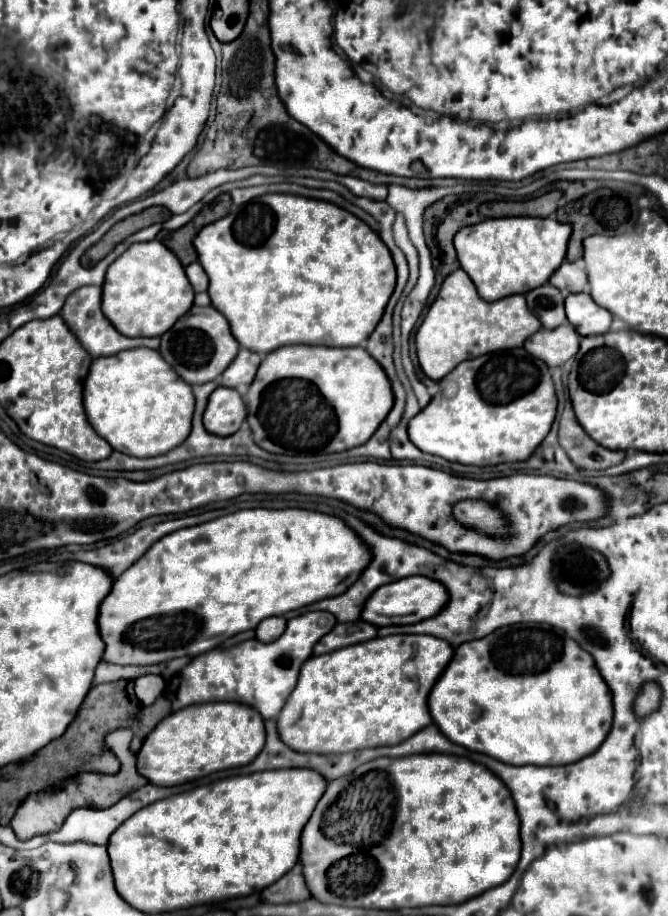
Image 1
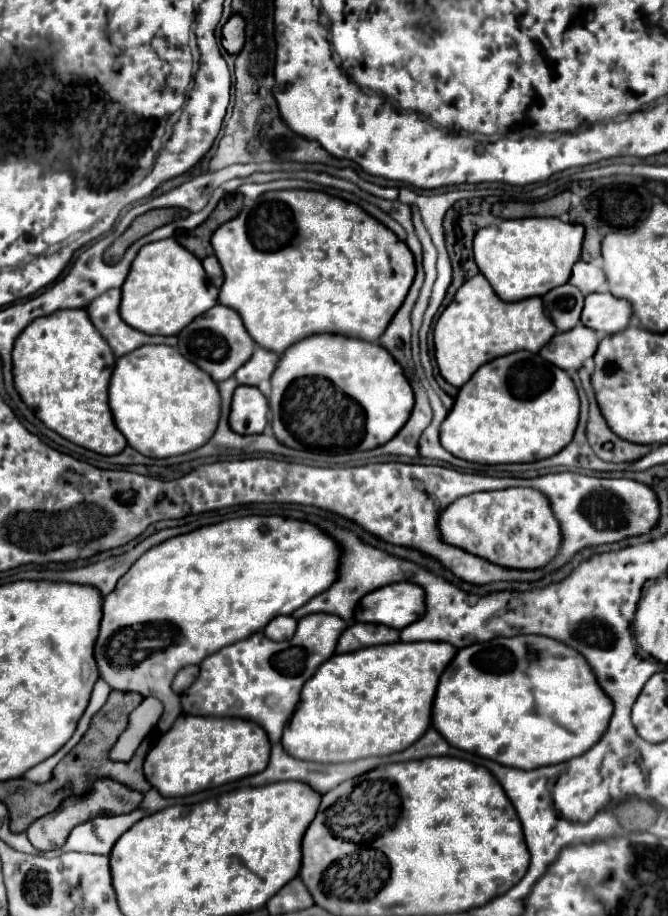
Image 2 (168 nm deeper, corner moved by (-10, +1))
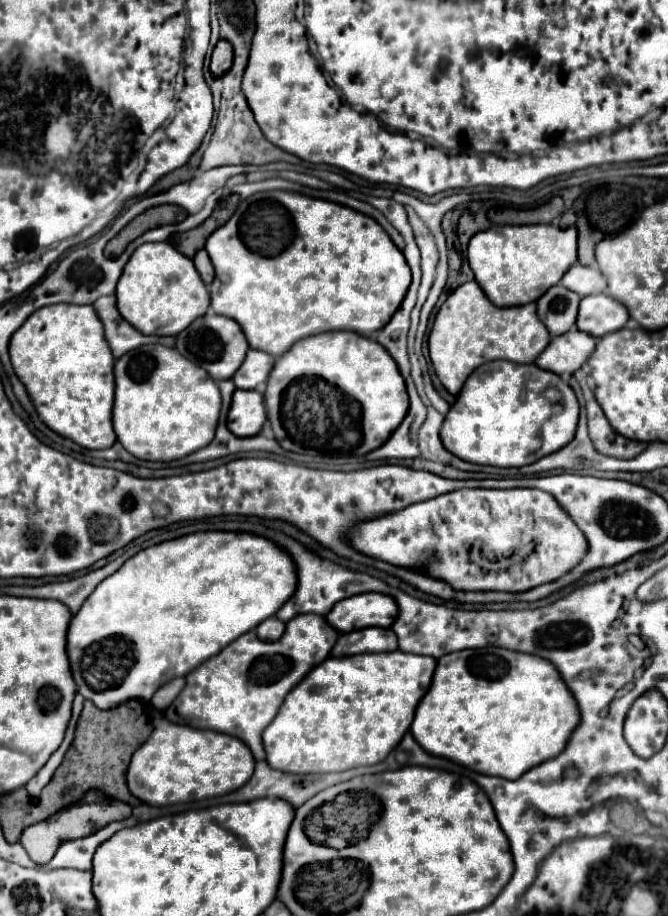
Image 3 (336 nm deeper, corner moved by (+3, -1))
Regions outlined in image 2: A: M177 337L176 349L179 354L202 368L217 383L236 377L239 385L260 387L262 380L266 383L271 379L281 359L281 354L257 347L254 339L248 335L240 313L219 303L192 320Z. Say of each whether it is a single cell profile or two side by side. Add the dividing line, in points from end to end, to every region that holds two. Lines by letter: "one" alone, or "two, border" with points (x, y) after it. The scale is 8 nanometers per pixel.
A: two, border (256, 346), (250, 357), (233, 374), (234, 376)

